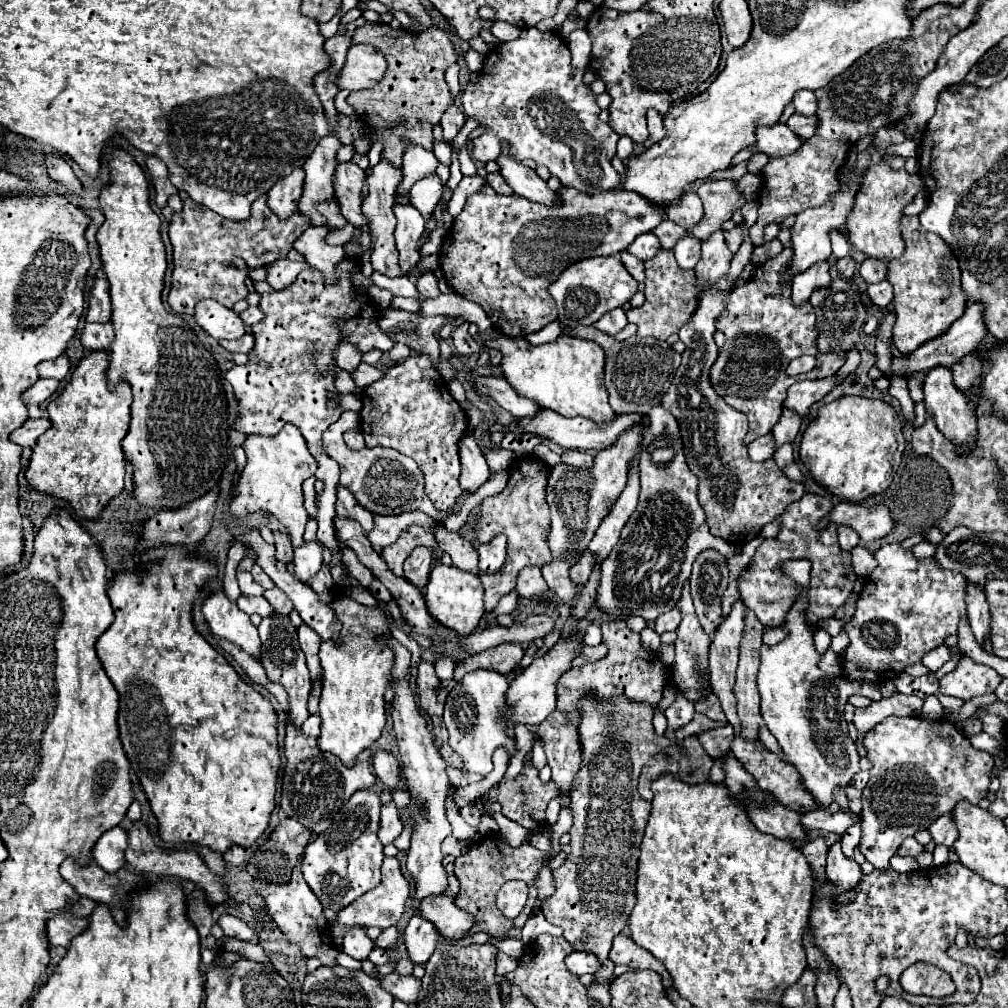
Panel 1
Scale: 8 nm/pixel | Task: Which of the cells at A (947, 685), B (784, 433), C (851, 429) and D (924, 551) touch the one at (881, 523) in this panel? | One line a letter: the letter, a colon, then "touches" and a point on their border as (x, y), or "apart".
A: apart
B: apart
C: touches (851, 501)
D: apart

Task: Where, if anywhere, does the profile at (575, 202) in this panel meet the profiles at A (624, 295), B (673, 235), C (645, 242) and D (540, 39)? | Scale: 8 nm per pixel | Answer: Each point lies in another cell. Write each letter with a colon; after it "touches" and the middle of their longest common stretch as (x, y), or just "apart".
A: touches (564, 270)
B: touches (658, 224)
C: touches (637, 236)
D: touches (589, 194)

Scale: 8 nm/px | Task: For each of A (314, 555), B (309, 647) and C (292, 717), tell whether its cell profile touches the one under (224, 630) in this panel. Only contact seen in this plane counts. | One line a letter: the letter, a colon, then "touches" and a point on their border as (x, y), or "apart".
A: apart
B: apart
C: touches (261, 643)

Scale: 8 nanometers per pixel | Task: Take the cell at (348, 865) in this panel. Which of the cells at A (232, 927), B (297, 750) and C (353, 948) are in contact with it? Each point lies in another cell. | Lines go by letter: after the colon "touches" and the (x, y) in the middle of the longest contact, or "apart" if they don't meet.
A: apart
B: touches (341, 807)
C: apart

